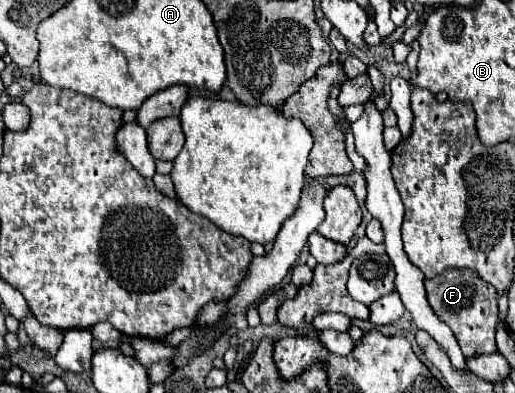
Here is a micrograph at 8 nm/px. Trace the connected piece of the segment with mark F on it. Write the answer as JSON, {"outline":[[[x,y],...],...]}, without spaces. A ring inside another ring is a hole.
{"outline":[[[446,269],[440,275],[426,279],[426,293],[428,303],[434,309],[434,313],[452,329],[462,353],[466,357],[472,355],[484,355],[496,351],[496,327],[498,321],[498,305],[496,305],[496,289],[488,287],[476,271],[472,269]]]}

